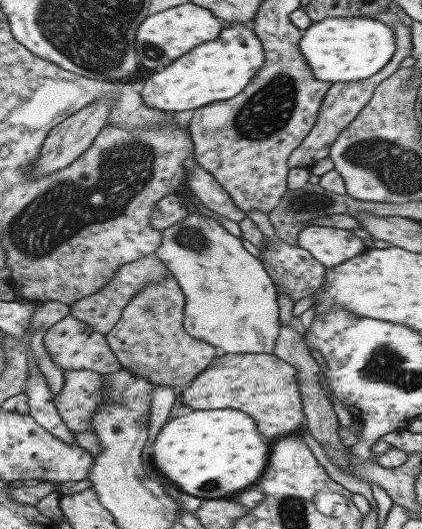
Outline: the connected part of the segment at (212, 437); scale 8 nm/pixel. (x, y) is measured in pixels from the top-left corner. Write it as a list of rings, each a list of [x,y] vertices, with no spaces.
[[[194,410],[187,415],[181,415],[167,422],[153,442],[153,452],[149,456],[155,464],[154,472],[167,476],[181,492],[197,496],[197,498],[223,499],[227,494],[239,492],[249,484],[255,484],[263,474],[263,468],[269,458],[269,446],[263,442],[265,438],[257,432],[255,422],[239,410]]]

